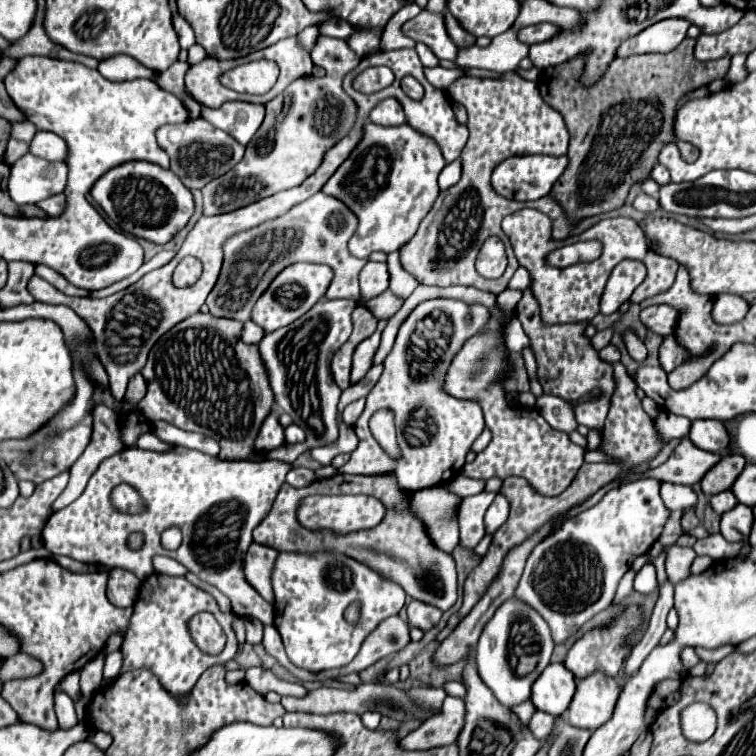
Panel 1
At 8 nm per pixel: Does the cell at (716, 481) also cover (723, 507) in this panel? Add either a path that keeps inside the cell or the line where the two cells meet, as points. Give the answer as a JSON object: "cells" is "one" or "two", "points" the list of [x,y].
{"cells":"two","points":[[709,497],[717,495],[717,493],[722,493],[731,490]]}

